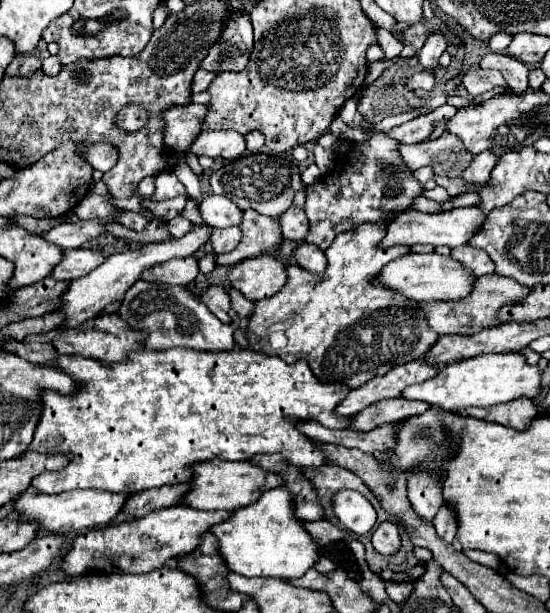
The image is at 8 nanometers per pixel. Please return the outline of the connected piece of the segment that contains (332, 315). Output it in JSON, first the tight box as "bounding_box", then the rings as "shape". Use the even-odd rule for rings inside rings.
{"bounding_box":[246,222,438,388],"shape":[[[376,222],[338,234],[324,252],[328,266],[322,284],[316,284],[316,278],[298,264],[290,264],[284,288],[272,298],[254,304],[246,328],[248,348],[280,356],[288,364],[304,358],[320,382],[346,384],[348,388],[358,388],[394,366],[422,358],[438,334],[428,328],[416,302],[370,284],[384,264],[408,254],[408,246],[380,248],[384,230],[386,222]]]}

